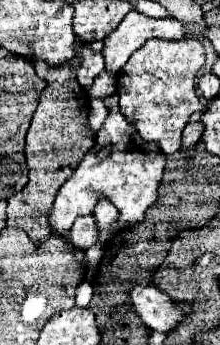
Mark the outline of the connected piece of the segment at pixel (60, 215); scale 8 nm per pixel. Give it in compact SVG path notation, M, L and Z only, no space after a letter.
M117 95L107 97L103 103L109 115L101 125L101 131L97 133L97 143L109 143L109 147L113 147L113 155L101 161L97 159L97 155L87 151L73 175L61 185L49 214L51 229L58 234L69 231L79 215L91 215L101 197L109 199L119 209L118 231L141 223L145 219L145 211L157 201L157 187L165 169L165 153L161 149L149 149L149 143L145 141L143 147L133 147L137 145L135 141L139 139L139 135L133 123L129 123L129 119L121 115Z

